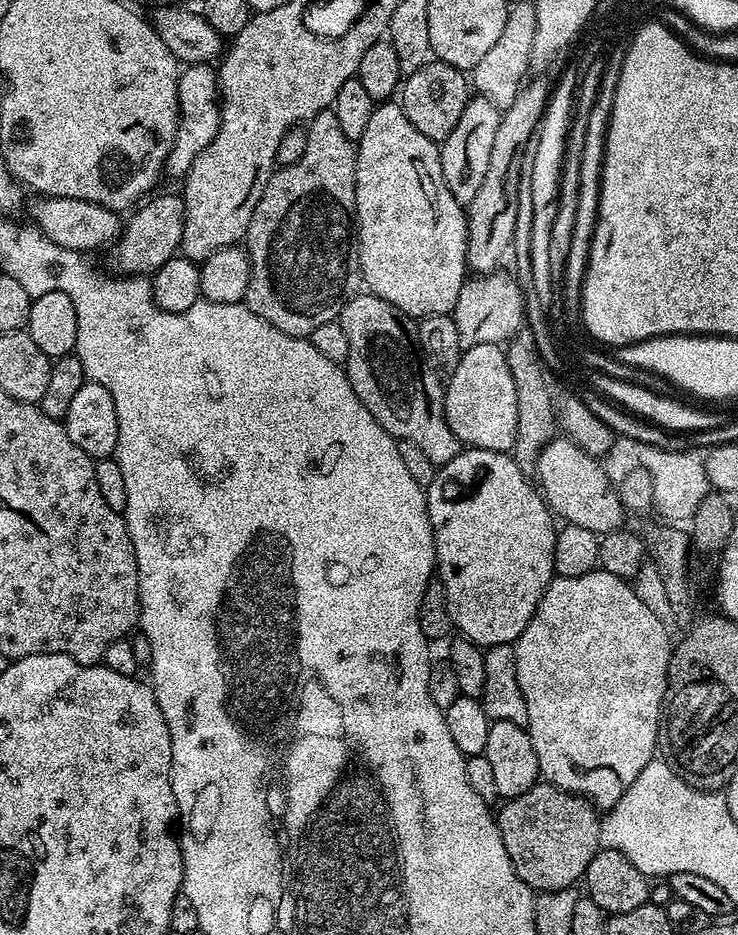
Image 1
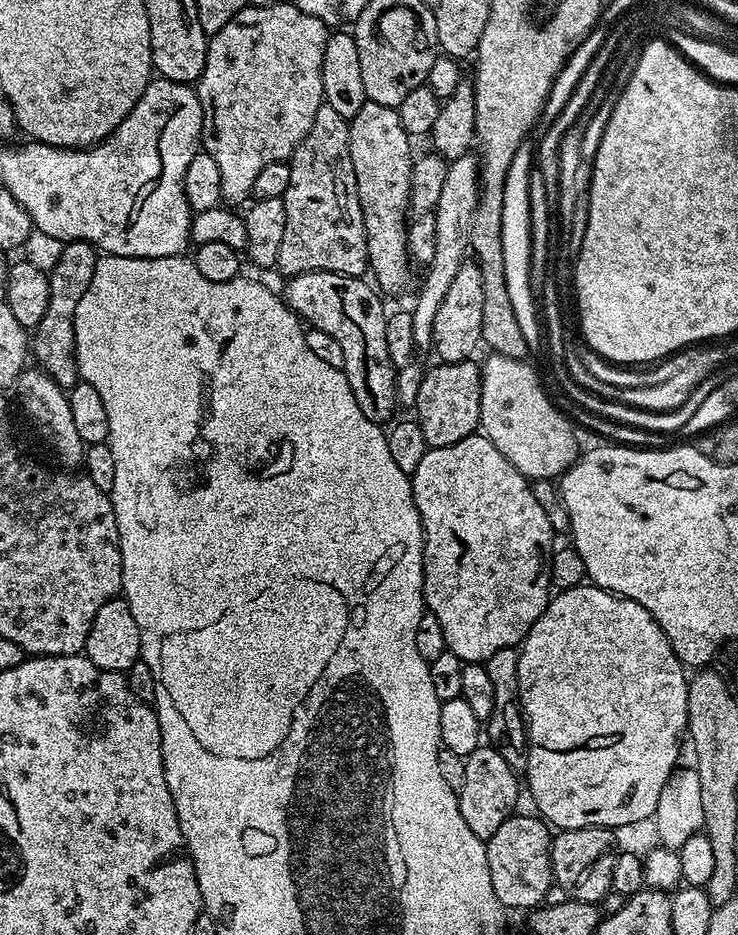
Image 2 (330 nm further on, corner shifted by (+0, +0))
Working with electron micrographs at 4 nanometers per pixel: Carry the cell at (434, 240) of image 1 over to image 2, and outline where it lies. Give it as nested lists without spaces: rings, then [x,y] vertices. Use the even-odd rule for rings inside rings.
[[[369,100],[362,106],[362,110],[358,110],[358,114],[352,117],[348,129],[350,162],[354,162],[358,202],[364,215],[371,275],[376,275],[375,283],[381,293],[404,292],[412,284],[414,271],[408,251],[413,141],[402,126],[399,111],[390,106],[378,106],[378,102],[373,100]]]

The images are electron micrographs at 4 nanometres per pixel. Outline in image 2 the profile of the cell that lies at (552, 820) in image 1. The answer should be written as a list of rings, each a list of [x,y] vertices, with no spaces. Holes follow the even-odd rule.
[[[514,814],[487,840],[486,862],[490,862],[490,886],[498,894],[498,902],[505,910],[531,910],[544,904],[546,891],[552,883],[552,832],[539,815]]]

